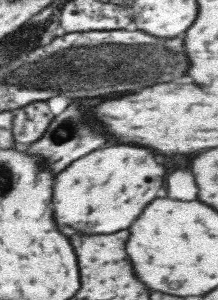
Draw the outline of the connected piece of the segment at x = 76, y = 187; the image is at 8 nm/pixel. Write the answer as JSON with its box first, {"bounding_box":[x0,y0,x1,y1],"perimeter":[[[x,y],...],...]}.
{"bounding_box":[53,145,165,235],"perimeter":[[[111,145],[95,149],[73,161],[53,183],[53,217],[63,235],[73,233],[113,233],[127,229],[143,207],[157,197],[163,185],[165,167],[155,161],[155,153],[137,145]]]}

